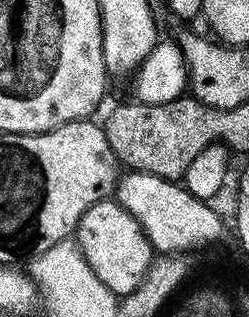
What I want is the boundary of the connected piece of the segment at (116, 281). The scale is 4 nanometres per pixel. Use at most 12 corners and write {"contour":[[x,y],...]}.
{"contour":[[114,199],[81,215],[73,240],[119,299],[153,260],[141,223]]}

